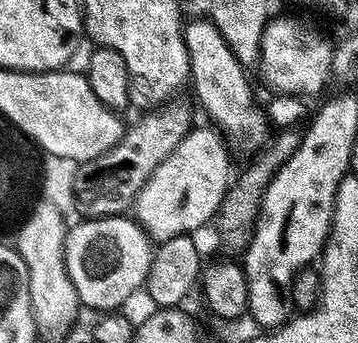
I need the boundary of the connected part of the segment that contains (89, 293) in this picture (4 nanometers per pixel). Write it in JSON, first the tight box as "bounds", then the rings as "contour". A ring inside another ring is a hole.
{"bounds":[65,216,155,312],"contour":[[[89,216],[86,219],[86,222],[81,222],[78,226],[73,224],[68,227],[68,234],[65,237],[67,276],[74,285],[82,307],[90,306],[91,309],[97,310],[96,312],[113,312],[123,306],[127,296],[144,287],[155,246],[144,228],[132,217],[95,218]]]}

